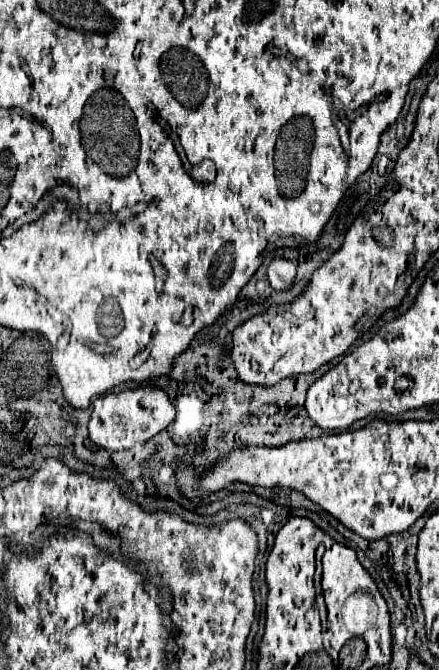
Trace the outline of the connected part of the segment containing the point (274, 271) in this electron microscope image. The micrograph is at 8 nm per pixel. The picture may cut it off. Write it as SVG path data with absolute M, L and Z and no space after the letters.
M272 259L268 265L268 283L274 291L286 291L288 287L294 285L296 279L296 265L288 259Z

